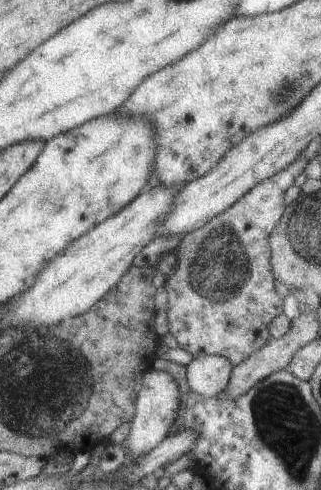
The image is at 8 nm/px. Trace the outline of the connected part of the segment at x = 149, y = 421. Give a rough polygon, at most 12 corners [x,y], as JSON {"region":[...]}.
{"region":[[170,374],[140,376],[124,457],[146,454],[169,433],[180,391]]}

